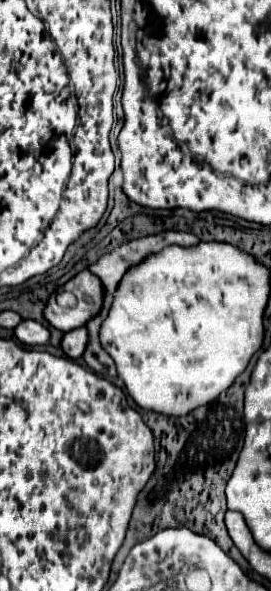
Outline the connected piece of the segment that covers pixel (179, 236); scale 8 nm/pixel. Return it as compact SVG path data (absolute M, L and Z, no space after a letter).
M163 231L157 235L147 235L147 237L139 237L133 239L129 243L123 243L119 247L115 247L113 251L105 253L103 257L99 257L99 261L89 265L89 271L93 275L97 275L103 283L103 307L101 311L95 315L101 321L107 317L107 311L111 307L111 295L115 291L115 283L119 283L119 279L123 277L123 271L127 271L127 267L131 263L139 263L139 259L143 259L149 253L161 251L165 245L177 243L177 245L195 245L199 239L193 231Z

